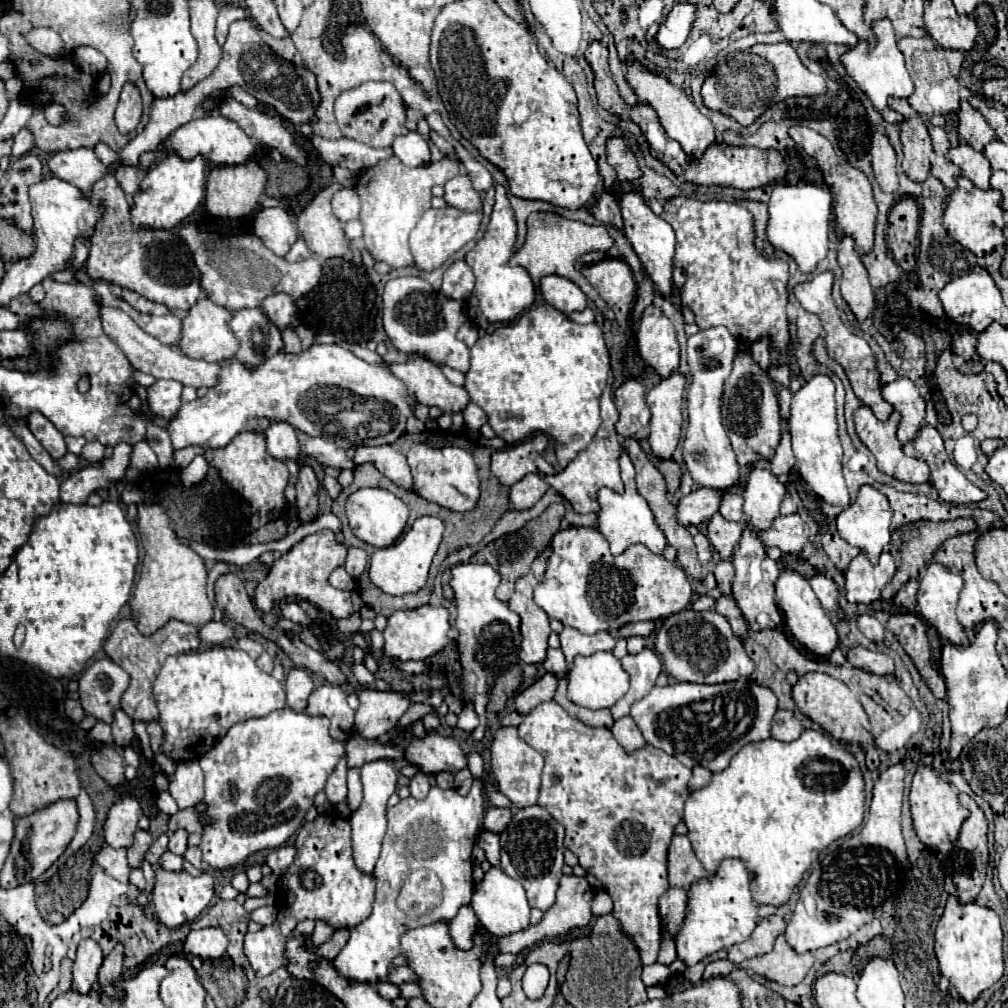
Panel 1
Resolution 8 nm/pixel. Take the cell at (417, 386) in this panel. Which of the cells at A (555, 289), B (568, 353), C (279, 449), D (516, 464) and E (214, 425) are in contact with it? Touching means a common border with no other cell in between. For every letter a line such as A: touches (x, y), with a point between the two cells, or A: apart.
A: apart
B: touches (467, 393)
C: apart
D: apart
E: touches (403, 382)

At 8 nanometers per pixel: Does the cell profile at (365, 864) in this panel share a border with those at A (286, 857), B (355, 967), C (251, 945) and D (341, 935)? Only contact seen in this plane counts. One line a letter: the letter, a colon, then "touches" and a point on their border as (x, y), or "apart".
A: apart
B: touches (382, 840)
C: touches (352, 850)
D: apart

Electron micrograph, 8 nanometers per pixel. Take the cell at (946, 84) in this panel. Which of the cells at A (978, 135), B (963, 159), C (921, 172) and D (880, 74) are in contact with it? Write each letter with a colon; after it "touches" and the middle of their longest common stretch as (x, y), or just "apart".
A: touches (960, 105)
B: apart
C: touches (915, 109)
D: touches (907, 69)

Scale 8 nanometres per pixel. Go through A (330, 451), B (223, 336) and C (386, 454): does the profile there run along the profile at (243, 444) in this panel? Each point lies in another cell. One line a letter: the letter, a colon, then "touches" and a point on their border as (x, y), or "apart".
A: apart
B: apart
C: apart

